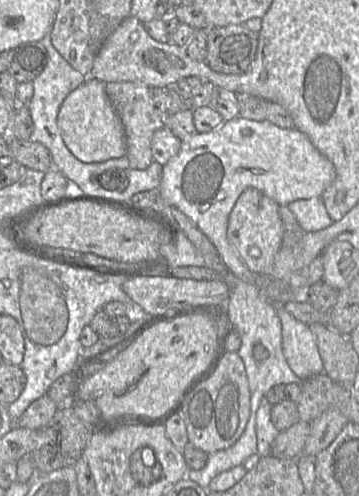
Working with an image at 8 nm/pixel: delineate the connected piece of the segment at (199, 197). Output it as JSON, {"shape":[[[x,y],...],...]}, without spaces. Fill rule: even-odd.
{"shape":[[[237,116],[232,120],[224,121],[221,126],[208,133],[196,132],[190,138],[181,141],[179,153],[163,165],[158,188],[161,198],[180,210],[211,241],[227,270],[238,279],[256,284],[273,303],[282,326],[283,355],[291,370],[301,379],[323,373],[323,363],[309,325],[295,319],[283,307],[286,302],[300,297],[304,291],[295,291],[289,285],[268,286],[265,284],[267,278],[251,272],[228,240],[227,223],[235,202],[246,188],[256,188],[278,205],[287,205],[299,199],[321,197],[335,177],[336,171],[332,162],[321,154],[310,139],[298,129],[283,129],[268,121],[255,121]]]}

